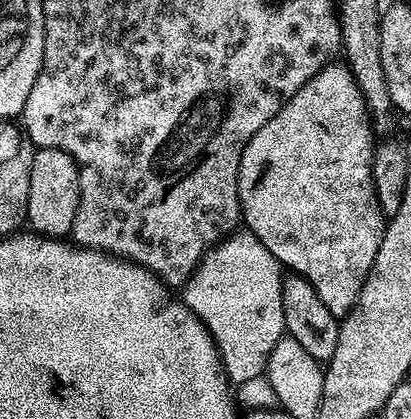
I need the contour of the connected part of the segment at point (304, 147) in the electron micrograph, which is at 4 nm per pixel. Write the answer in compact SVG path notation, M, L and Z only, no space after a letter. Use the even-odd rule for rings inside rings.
M330 62L315 73L315 75L303 85L300 91L290 98L288 103L282 105L282 108L277 112L276 116L272 116L272 118L249 139L241 155L237 189L239 190L241 218L244 227L248 229L249 232L253 233L255 238L257 238L290 273L304 278L306 282L313 287L315 294L319 294L319 299L323 301L323 306L327 306L327 310L331 310L333 316L343 318L355 306L355 302L363 290L363 282L367 278L367 274L375 262L375 254L379 254L379 246L383 242L387 217L385 213L381 211L381 207L377 201L377 191L373 185L373 158L375 155L375 143L373 144L373 140L375 141L375 133L371 123L371 117L365 105L363 94L355 82L353 73L349 71L344 63L337 63L338 62Z

